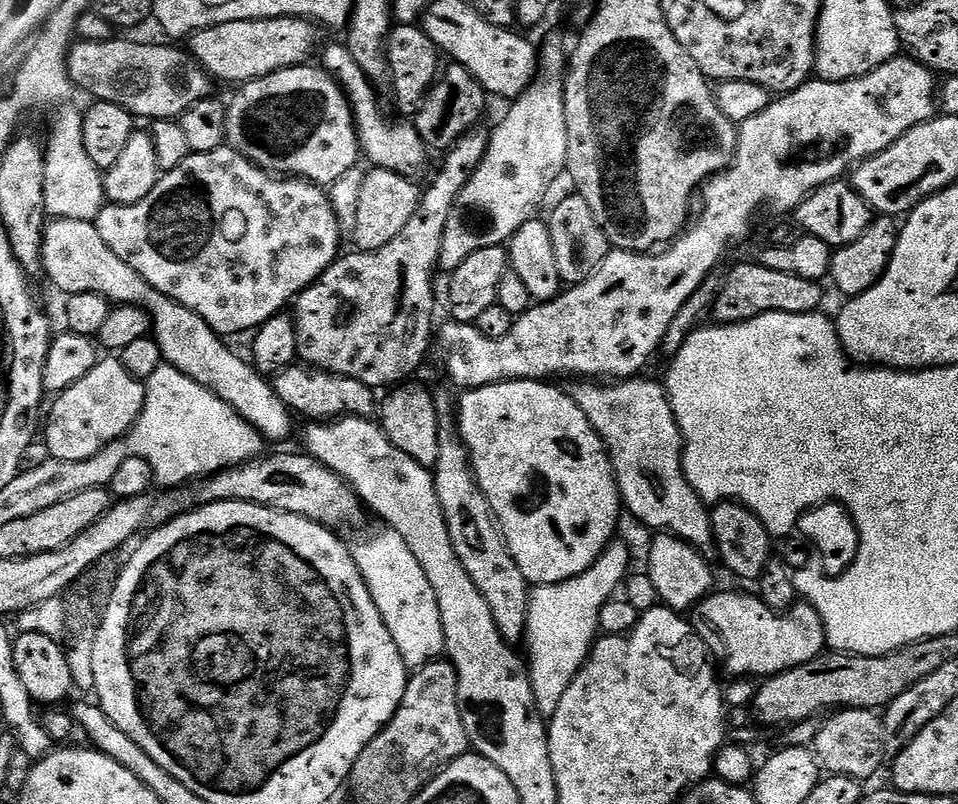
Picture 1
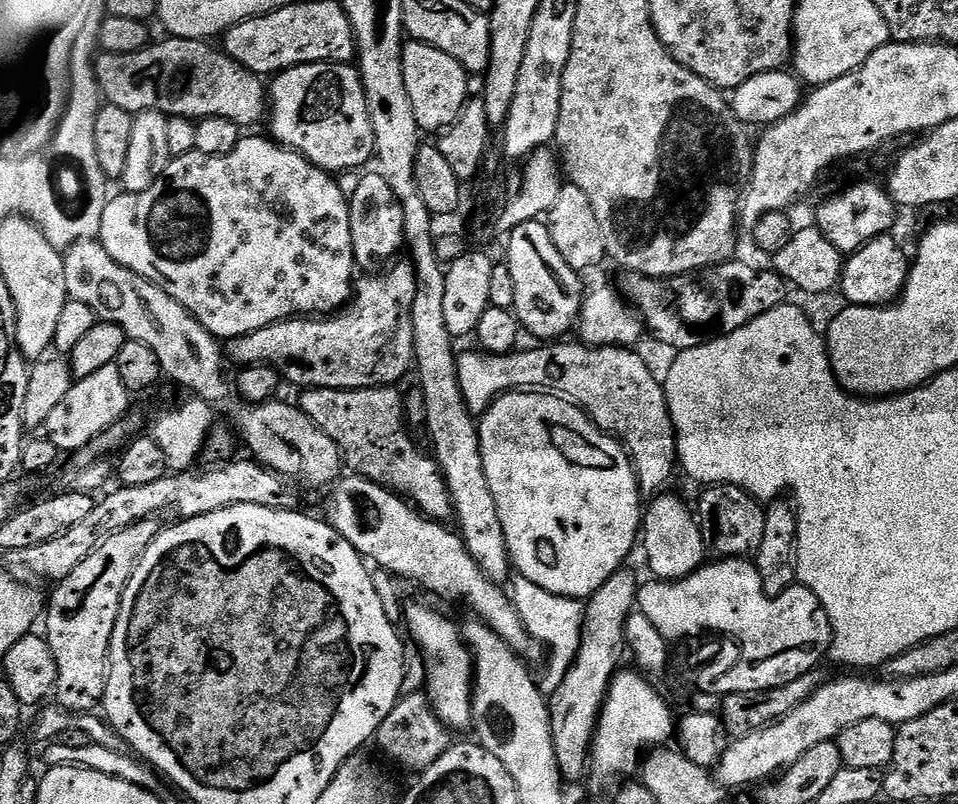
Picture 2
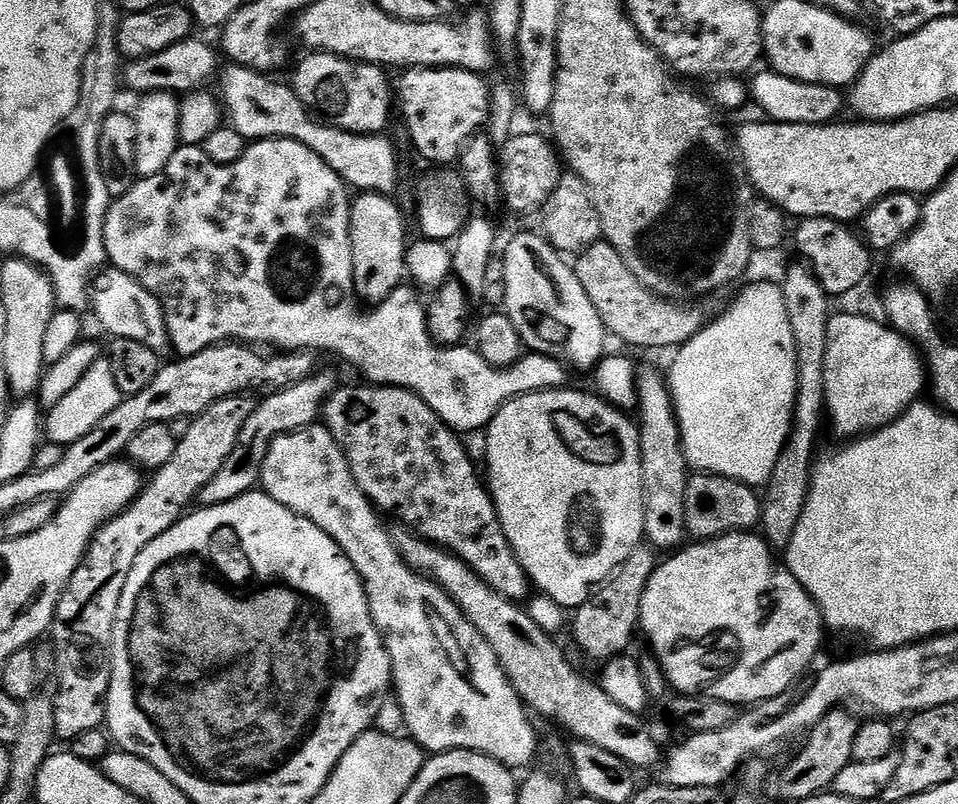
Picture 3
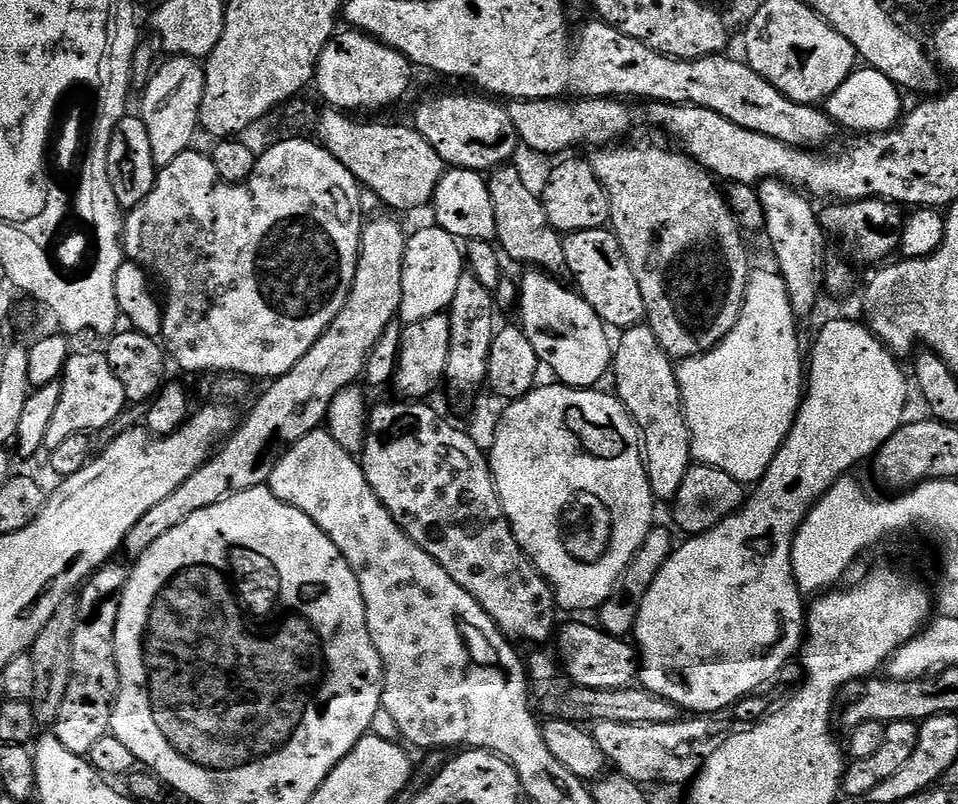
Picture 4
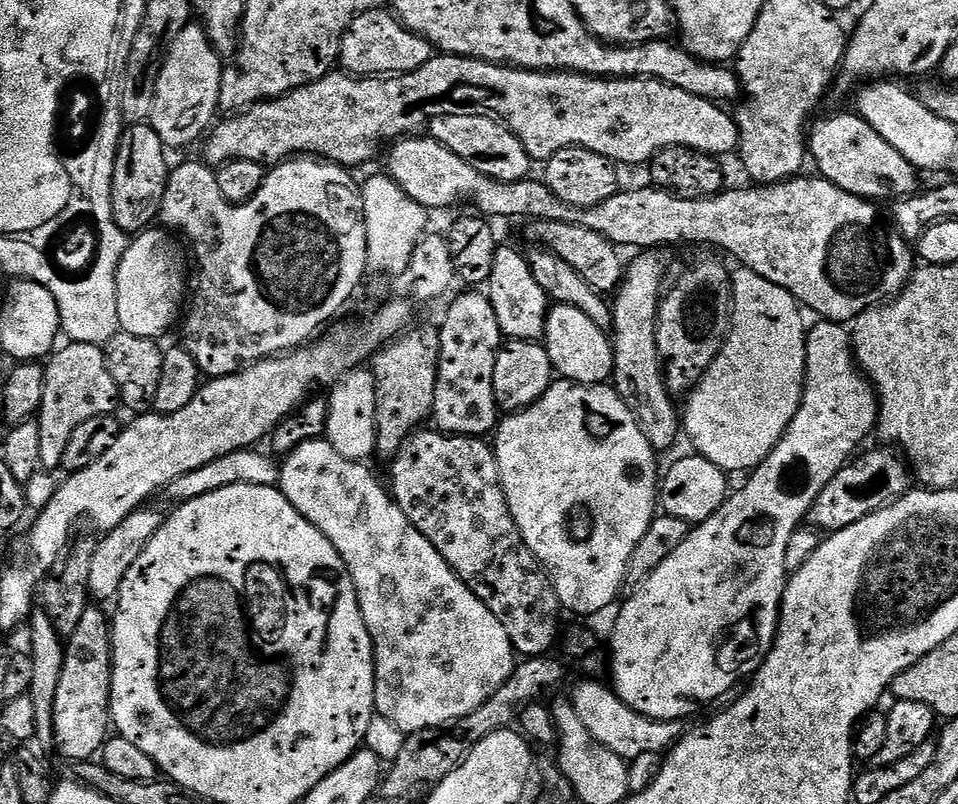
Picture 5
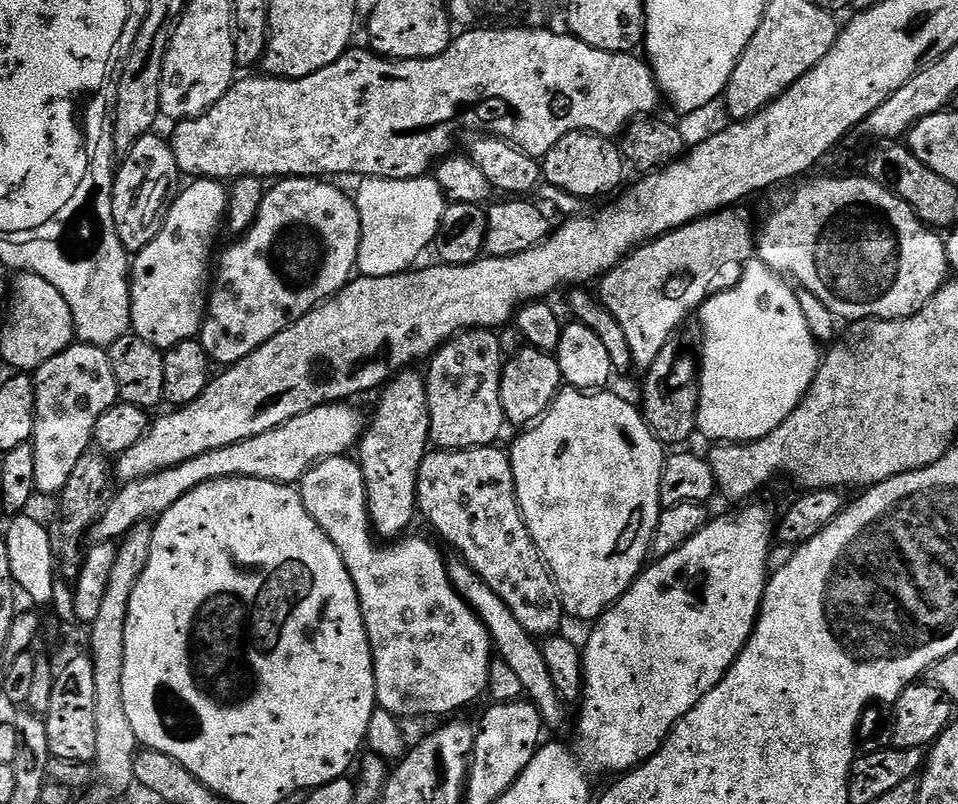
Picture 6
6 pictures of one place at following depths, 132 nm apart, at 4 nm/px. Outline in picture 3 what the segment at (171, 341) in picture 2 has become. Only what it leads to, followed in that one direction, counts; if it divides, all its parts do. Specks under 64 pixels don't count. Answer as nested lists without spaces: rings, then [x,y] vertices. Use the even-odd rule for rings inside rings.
[[[108,266],[95,277],[90,289],[90,312],[96,315],[97,322],[109,332],[109,337],[142,342],[150,346],[150,350],[161,354],[169,351],[164,307],[154,294],[150,294],[150,290],[146,290],[146,286],[122,270]]]

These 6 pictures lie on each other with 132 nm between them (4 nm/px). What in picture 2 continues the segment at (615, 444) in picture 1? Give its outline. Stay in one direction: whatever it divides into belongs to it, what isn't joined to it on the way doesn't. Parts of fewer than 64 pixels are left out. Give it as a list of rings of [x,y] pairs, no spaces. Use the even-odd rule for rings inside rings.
[[[552,342],[547,346],[536,346],[540,348],[528,348],[523,350],[517,350],[514,352],[508,352],[505,356],[494,356],[491,354],[485,354],[483,351],[475,350],[476,352],[463,352],[461,351],[456,358],[456,365],[458,366],[458,380],[462,386],[462,398],[466,402],[468,411],[473,416],[479,418],[487,412],[488,407],[497,400],[498,397],[504,396],[507,392],[547,392],[550,396],[559,396],[562,400],[571,400],[573,404],[584,409],[588,413],[588,417],[599,426],[599,428],[608,433],[610,436],[615,436],[617,440],[623,444],[625,450],[628,451],[628,456],[632,460],[632,466],[636,469],[636,481],[640,484],[640,491],[645,497],[655,498],[665,491],[664,488],[672,480],[672,475],[678,472],[678,457],[676,454],[676,427],[672,425],[672,415],[668,409],[668,399],[664,393],[663,383],[658,379],[654,373],[648,369],[648,364],[642,357],[628,346],[617,346],[614,348],[594,348],[583,342],[575,342],[576,344],[564,344],[568,342]]]

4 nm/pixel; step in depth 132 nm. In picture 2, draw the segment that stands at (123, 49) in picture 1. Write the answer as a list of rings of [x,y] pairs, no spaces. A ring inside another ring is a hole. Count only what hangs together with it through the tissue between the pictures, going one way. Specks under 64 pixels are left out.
[[[165,38],[166,40],[162,41],[161,44],[156,44],[156,42],[149,43],[147,48],[138,50],[134,54],[104,54],[99,57],[96,61],[96,74],[97,82],[100,83],[100,90],[103,96],[103,99],[107,103],[118,106],[122,110],[126,110],[130,113],[137,112],[162,112],[165,116],[169,118],[183,118],[193,122],[199,122],[210,118],[226,118],[230,122],[239,124],[241,126],[247,126],[247,124],[256,124],[260,119],[265,119],[266,109],[269,107],[270,100],[266,95],[266,84],[263,79],[259,76],[255,76],[250,70],[246,70],[238,62],[234,62],[223,50],[219,47],[211,48],[211,43],[202,41],[202,40],[181,40],[175,38]]]

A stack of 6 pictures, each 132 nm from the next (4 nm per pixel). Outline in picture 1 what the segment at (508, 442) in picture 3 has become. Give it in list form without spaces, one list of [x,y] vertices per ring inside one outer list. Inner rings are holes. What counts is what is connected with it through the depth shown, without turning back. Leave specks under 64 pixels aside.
[[[504,380],[500,384],[487,384],[481,388],[473,388],[465,391],[464,396],[458,400],[458,423],[460,437],[468,448],[468,459],[472,461],[472,473],[476,476],[478,486],[482,494],[492,507],[492,513],[500,525],[500,532],[504,541],[508,544],[510,554],[514,562],[518,562],[518,570],[527,578],[529,585],[543,586],[566,582],[578,574],[585,572],[601,554],[607,550],[608,545],[613,543],[616,527],[620,524],[620,512],[622,516],[622,501],[620,491],[616,485],[616,475],[612,473],[612,461],[608,458],[608,451],[604,449],[604,441],[600,435],[592,429],[586,414],[572,401],[571,395],[560,388],[555,388],[555,383],[542,380]]]

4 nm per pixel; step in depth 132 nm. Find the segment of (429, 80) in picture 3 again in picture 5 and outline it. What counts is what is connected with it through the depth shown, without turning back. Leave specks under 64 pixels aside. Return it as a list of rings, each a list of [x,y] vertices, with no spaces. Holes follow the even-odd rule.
[[[442,114],[433,118],[430,125],[431,139],[437,140],[446,150],[454,150],[462,162],[470,162],[474,170],[494,178],[498,182],[518,182],[529,179],[528,172],[534,161],[522,142],[495,116],[471,116],[470,114]]]

